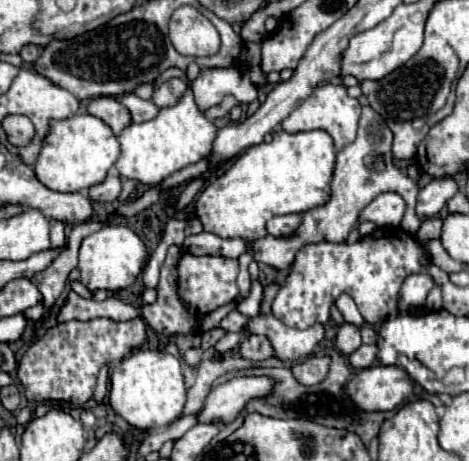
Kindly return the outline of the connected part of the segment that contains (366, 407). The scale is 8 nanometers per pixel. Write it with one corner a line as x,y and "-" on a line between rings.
374,365
358,371
344,391
362,411
392,411
412,395
412,387
414,383
400,367

